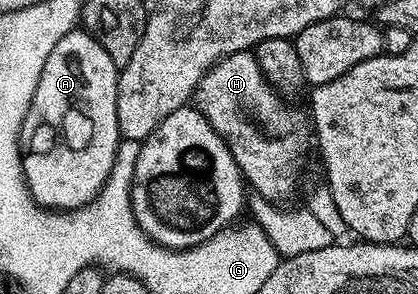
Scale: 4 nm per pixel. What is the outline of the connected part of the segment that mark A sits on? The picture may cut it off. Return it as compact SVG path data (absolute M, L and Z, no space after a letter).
M73 29L54 45L20 130L24 177L41 207L84 207L104 188L122 138L116 112L119 92L118 68L93 35Z

